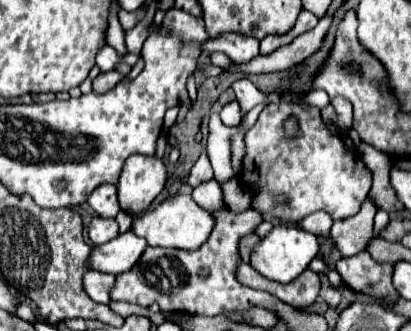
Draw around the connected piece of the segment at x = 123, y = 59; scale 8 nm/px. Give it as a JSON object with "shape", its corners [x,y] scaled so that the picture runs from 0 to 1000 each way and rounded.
{"shape":[[[255,136],[241,166],[236,166],[236,196],[246,215],[270,215],[280,208],[290,190],[309,190],[309,196],[328,196],[328,184],[338,178],[338,166],[324,166],[324,160],[304,160],[304,166],[290,166],[270,136]]]}

